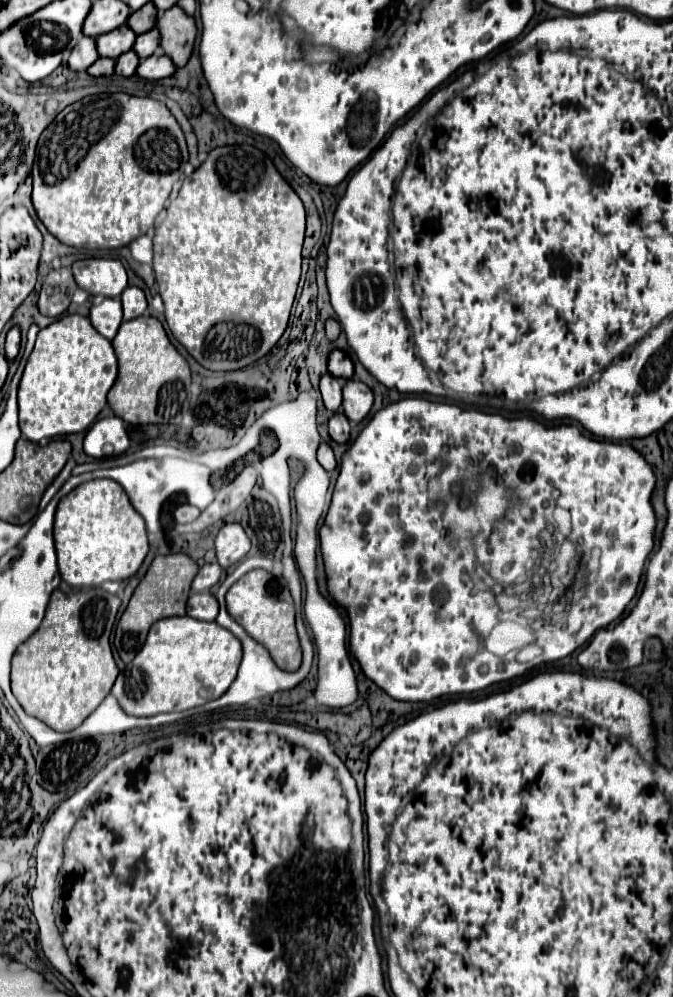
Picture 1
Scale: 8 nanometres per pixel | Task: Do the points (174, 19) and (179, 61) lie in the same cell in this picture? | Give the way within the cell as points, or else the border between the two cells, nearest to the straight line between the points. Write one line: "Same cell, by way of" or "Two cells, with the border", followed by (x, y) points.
Same cell, by way of (174, 40)

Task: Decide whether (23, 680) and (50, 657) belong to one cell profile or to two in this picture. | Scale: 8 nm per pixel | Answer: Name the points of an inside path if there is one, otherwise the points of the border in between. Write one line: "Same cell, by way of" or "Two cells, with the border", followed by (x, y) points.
Same cell, by way of (32, 662)

